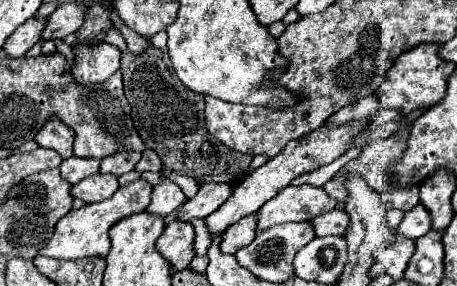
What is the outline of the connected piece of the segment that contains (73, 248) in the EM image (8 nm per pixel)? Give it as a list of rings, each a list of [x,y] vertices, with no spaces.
[[[137,179],[125,187],[119,187],[109,199],[99,203],[87,203],[77,211],[69,211],[55,225],[51,241],[41,249],[41,255],[55,259],[83,259],[83,257],[107,257],[109,253],[109,229],[113,223],[145,211],[151,201],[151,185],[145,179]]]

